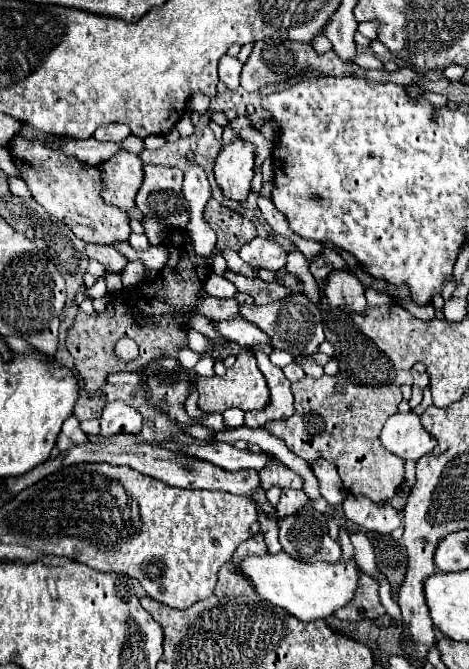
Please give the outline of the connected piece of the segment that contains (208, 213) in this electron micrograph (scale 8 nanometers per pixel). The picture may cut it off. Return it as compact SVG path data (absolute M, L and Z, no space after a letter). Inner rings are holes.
M211 200L207 204L203 218L217 232L217 252L219 254L223 254L223 250L239 252L239 248L245 242L257 236L257 228L247 216L221 206L217 200Z

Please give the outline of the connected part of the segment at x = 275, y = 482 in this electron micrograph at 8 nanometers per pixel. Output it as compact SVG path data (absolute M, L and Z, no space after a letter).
M279 460L279 464L265 464L265 468L263 468L263 472L259 472L259 476L261 476L261 486L265 490L269 490L271 486L279 486L279 488L301 488L303 486L301 476L295 474L281 460Z

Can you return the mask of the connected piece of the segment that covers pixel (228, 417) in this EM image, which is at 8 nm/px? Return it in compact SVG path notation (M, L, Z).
M229 408L225 414L223 414L223 420L229 428L237 428L243 424L243 412L237 410L237 408Z

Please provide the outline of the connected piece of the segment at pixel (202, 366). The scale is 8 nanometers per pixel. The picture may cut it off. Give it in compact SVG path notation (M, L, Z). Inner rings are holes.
M208 352L202 354L203 358L193 368L198 376L212 377L214 375L214 362Z

